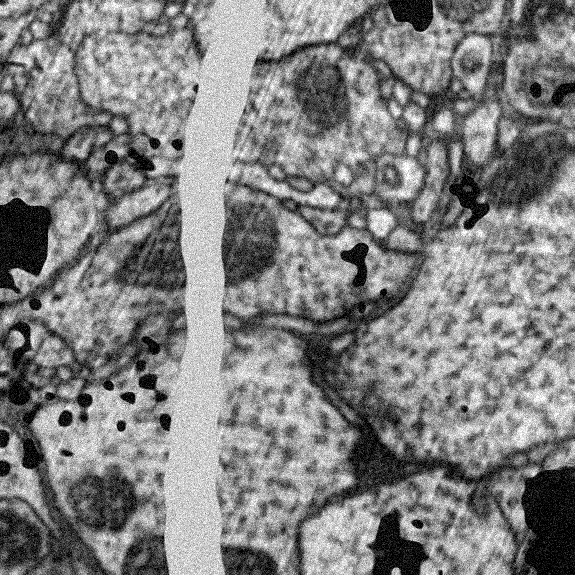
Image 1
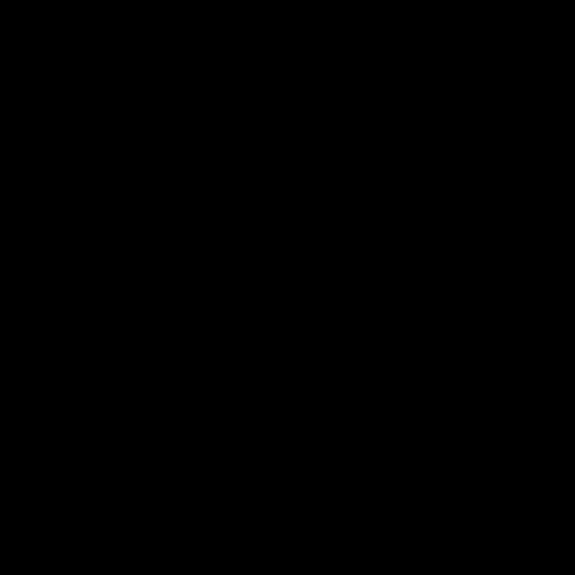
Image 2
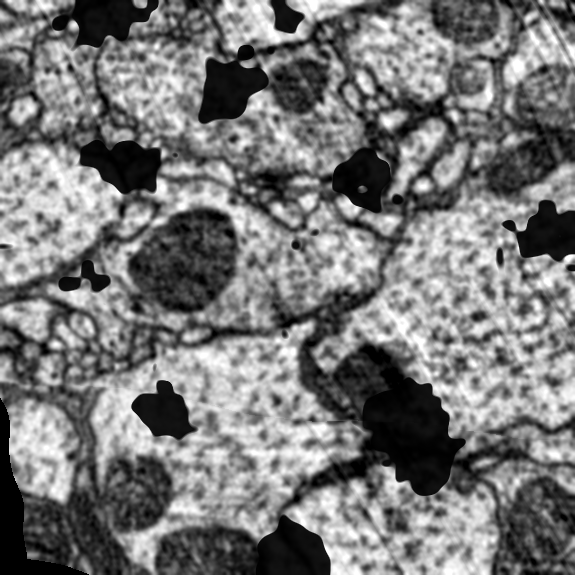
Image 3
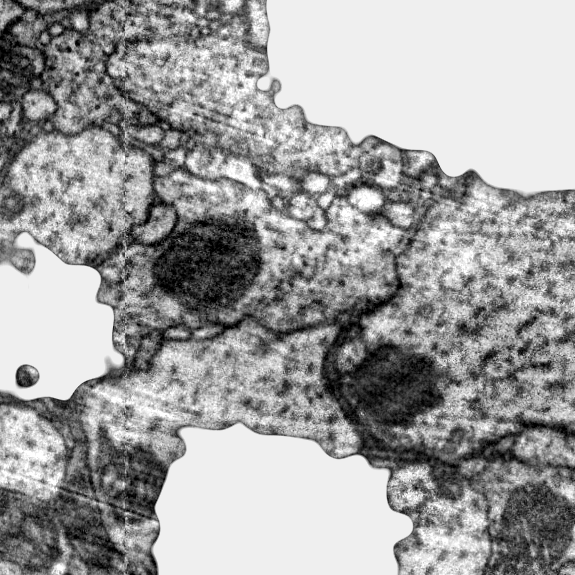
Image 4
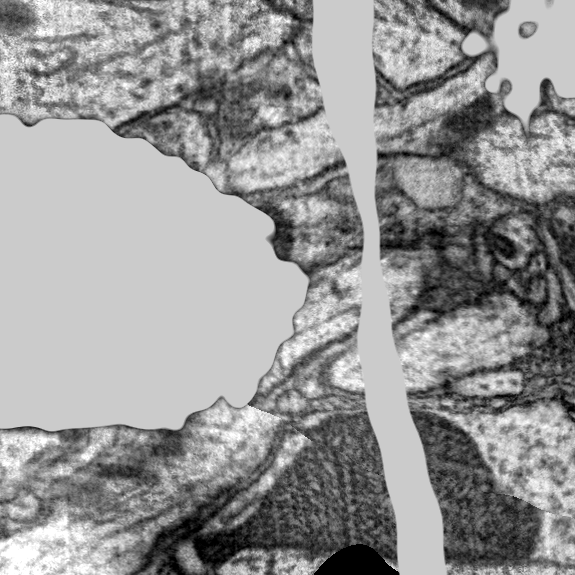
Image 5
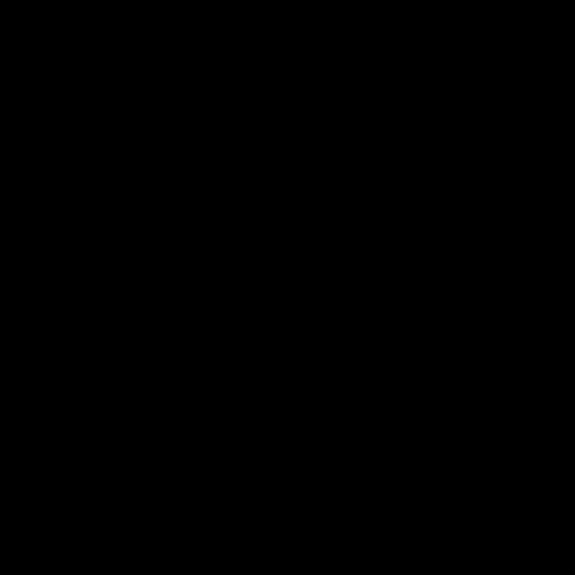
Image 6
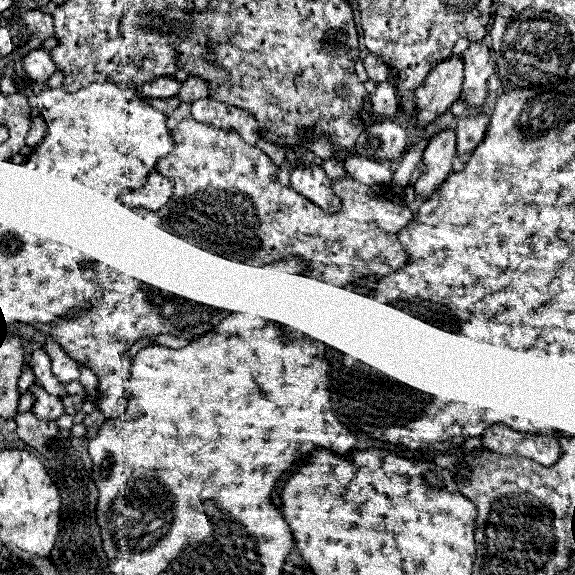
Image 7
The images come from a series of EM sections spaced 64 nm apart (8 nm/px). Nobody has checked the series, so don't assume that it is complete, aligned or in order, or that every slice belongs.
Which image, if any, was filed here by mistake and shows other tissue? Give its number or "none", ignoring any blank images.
5

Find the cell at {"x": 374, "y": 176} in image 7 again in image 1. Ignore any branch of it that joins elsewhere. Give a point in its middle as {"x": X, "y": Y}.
{"x": 380, "y": 223}

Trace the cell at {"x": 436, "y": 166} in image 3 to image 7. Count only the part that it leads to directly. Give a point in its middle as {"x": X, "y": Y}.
{"x": 439, "y": 157}

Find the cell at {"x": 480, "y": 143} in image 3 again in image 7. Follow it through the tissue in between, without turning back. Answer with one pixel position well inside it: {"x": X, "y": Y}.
{"x": 471, "y": 130}

